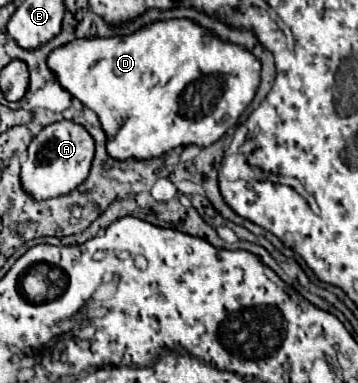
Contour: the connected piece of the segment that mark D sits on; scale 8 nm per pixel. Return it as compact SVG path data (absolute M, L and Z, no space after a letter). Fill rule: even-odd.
M188 18L152 22L128 36L76 38L54 48L48 56L48 66L74 98L98 114L108 134L106 148L110 156L118 160L130 156L138 156L138 160L160 156L176 146L214 144L238 122L260 86L260 60L254 52L246 46L216 38Z

